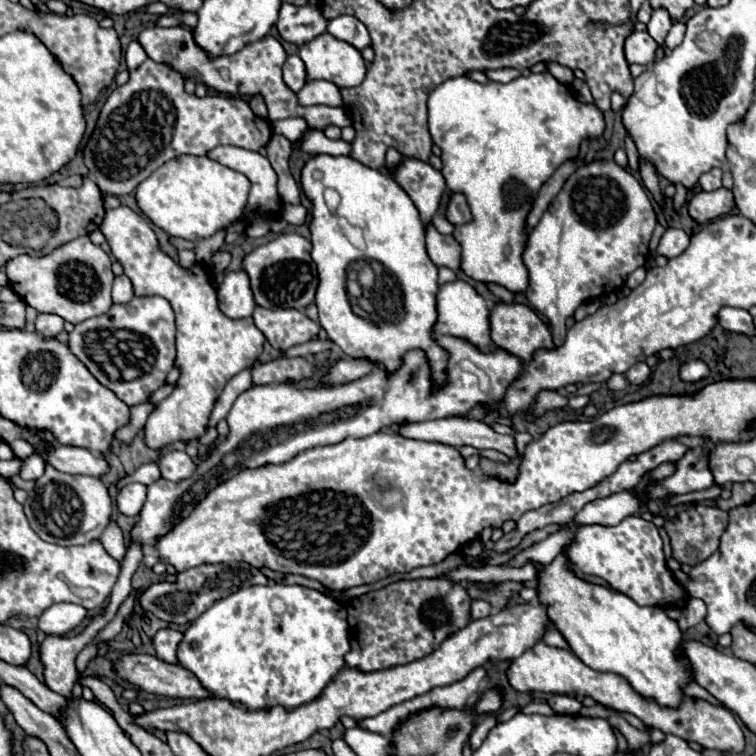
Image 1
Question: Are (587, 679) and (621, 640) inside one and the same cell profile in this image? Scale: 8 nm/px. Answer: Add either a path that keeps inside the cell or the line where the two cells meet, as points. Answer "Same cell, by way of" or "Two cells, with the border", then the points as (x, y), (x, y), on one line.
Two cells, with the border (568, 649), (571, 649), (575, 656), (578, 656), (593, 670), (614, 672), (624, 676), (641, 696), (646, 696)

